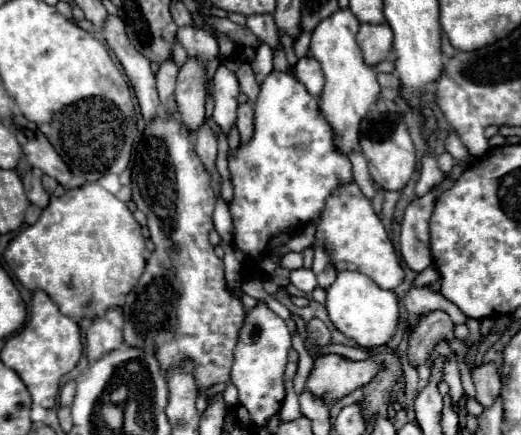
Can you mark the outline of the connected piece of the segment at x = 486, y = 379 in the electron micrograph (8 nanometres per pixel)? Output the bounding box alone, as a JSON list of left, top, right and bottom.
[473,364,501,408]

